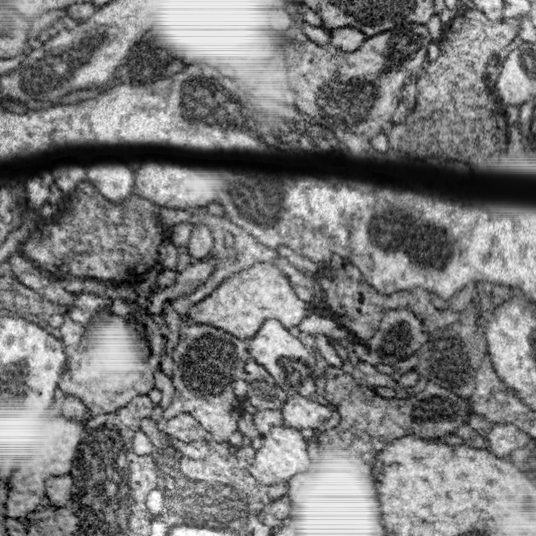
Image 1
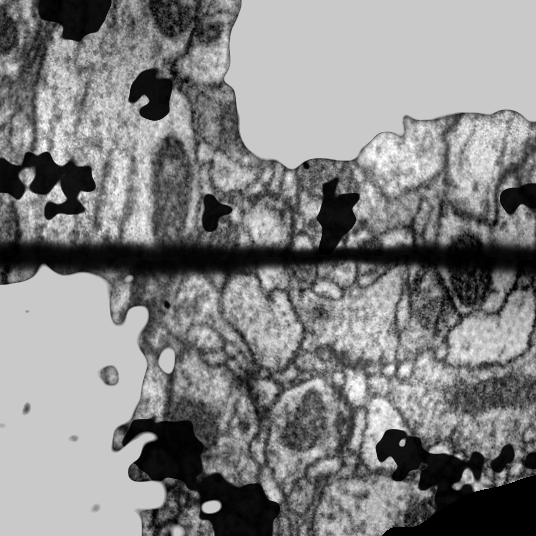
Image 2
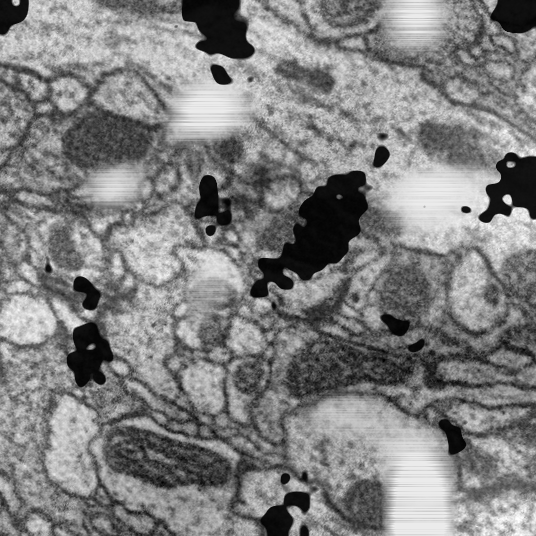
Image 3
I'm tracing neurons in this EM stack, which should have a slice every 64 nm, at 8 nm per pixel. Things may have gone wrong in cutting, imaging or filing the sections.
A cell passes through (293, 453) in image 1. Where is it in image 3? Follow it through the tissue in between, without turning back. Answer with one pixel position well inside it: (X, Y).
(202, 382)

